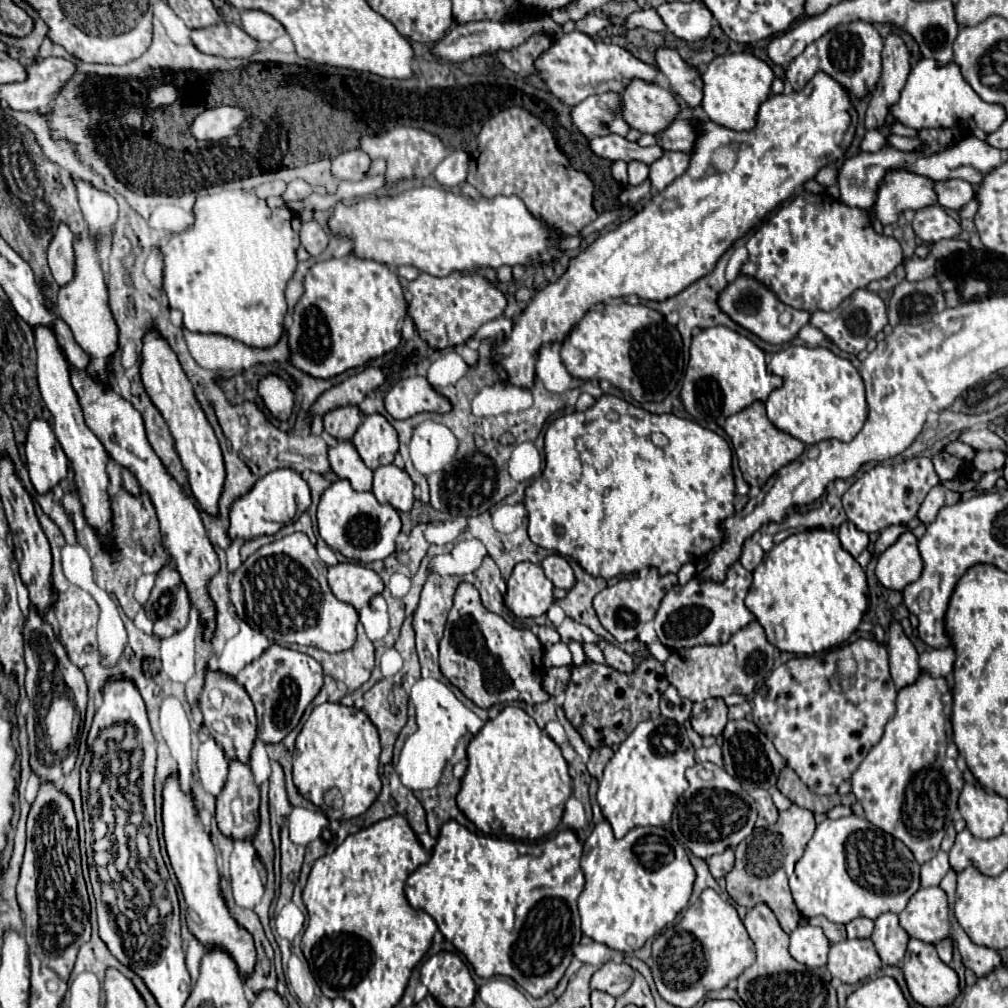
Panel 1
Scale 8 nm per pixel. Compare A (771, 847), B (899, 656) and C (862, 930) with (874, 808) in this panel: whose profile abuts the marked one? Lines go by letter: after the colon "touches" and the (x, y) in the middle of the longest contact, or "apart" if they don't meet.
A: apart
B: touches (911, 682)
C: apart

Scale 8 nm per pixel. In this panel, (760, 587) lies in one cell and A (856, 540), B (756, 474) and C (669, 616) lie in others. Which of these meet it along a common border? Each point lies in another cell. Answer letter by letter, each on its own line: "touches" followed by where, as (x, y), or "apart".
A: touches (844, 548)
B: apart
C: touches (745, 598)

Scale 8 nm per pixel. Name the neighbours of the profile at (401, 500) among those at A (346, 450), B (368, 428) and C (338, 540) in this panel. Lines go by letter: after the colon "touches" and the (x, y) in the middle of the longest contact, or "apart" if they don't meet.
A: touches (371, 480)
B: touches (382, 465)
C: touches (385, 502)

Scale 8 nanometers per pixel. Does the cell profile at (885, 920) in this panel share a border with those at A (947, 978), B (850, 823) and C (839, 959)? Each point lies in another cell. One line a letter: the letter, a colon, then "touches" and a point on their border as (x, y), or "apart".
A: touches (905, 951)
B: touches (886, 912)
C: touches (877, 952)

